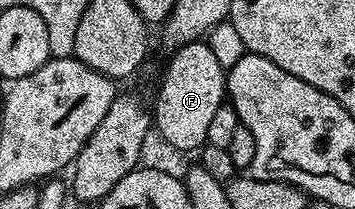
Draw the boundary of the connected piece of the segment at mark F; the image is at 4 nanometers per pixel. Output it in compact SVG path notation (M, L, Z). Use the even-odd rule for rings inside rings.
M206 40L189 42L177 47L171 54L174 55L158 86L158 99L152 105L152 126L172 147L185 152L194 149L197 151L206 145L208 123L216 113L216 108L220 108L227 97L227 71L220 60L216 60L209 41Z

